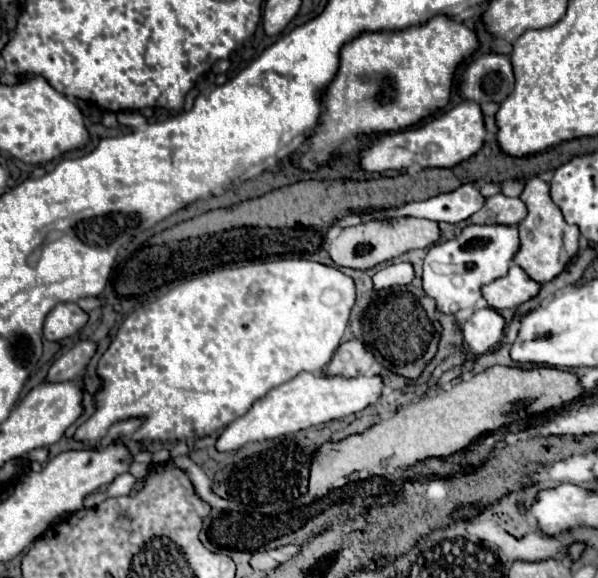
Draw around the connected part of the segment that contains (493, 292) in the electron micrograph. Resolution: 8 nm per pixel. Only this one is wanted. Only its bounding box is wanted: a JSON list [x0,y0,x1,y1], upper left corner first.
[483,264,541,310]

